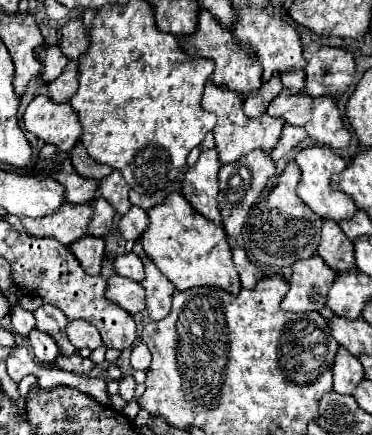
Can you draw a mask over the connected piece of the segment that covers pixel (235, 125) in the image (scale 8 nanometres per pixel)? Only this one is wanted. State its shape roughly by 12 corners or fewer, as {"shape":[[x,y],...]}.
{"shape":[[208,82],[202,108],[218,124],[222,166],[256,148],[270,154],[284,122],[242,112],[242,98]]}

